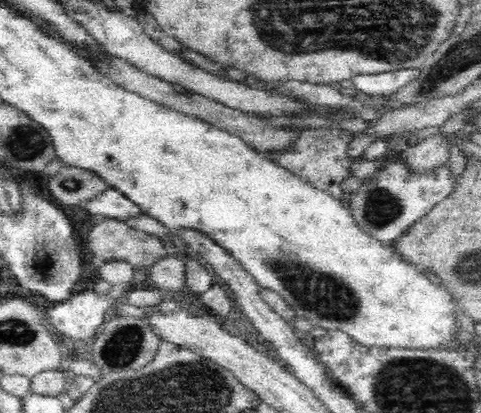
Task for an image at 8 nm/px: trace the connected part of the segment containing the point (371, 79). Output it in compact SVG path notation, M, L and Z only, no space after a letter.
M397 69L384 73L362 74L351 80L354 87L371 96L391 96L401 87L416 81L420 69Z

